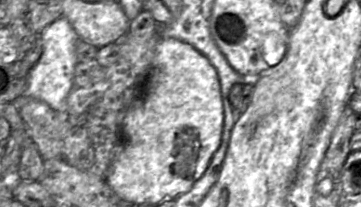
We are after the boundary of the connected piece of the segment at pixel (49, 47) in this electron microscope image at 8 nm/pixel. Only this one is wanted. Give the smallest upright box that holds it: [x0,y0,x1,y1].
[23,17,79,113]

